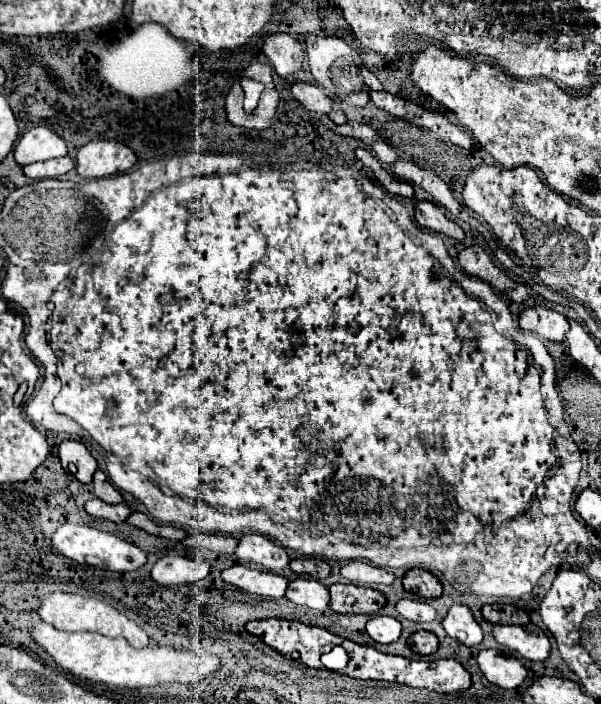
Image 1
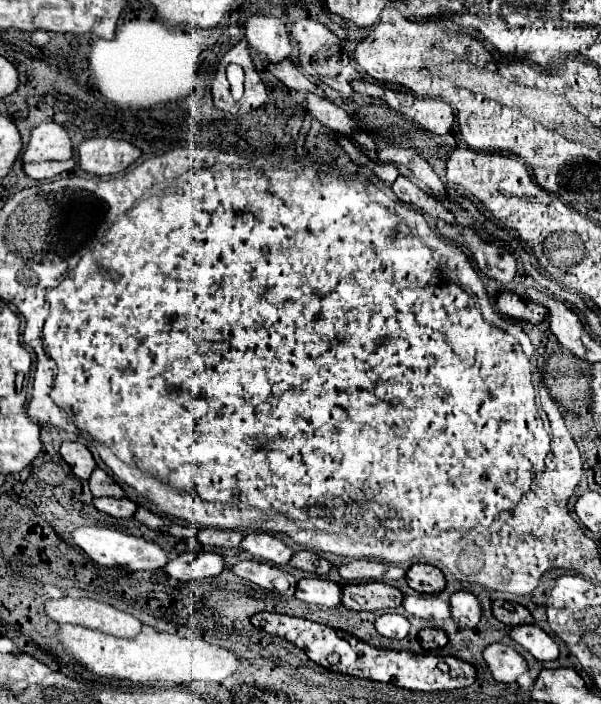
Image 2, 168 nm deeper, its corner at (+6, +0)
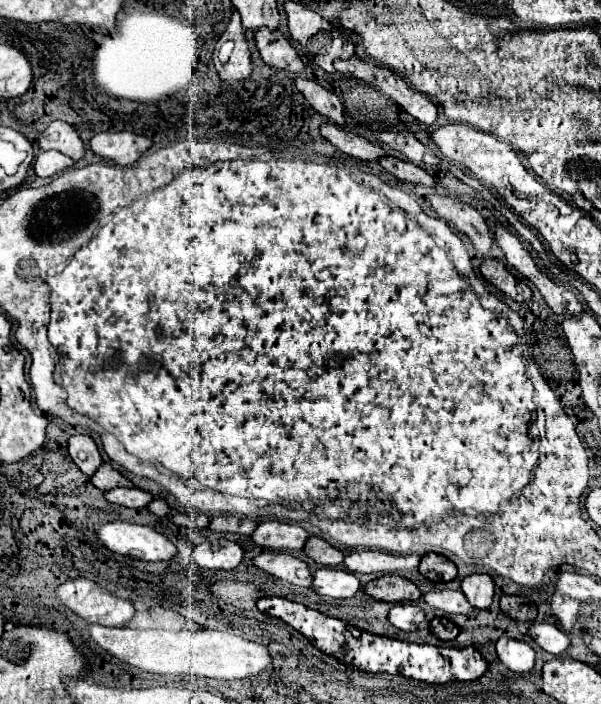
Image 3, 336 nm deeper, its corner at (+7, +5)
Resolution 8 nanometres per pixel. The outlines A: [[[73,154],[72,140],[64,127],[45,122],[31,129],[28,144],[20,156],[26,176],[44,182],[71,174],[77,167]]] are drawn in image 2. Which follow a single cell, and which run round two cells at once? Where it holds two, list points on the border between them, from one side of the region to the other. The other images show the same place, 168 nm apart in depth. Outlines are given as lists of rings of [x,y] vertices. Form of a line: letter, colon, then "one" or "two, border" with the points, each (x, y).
A: two, border (72, 158), (48, 160), (24, 163)

